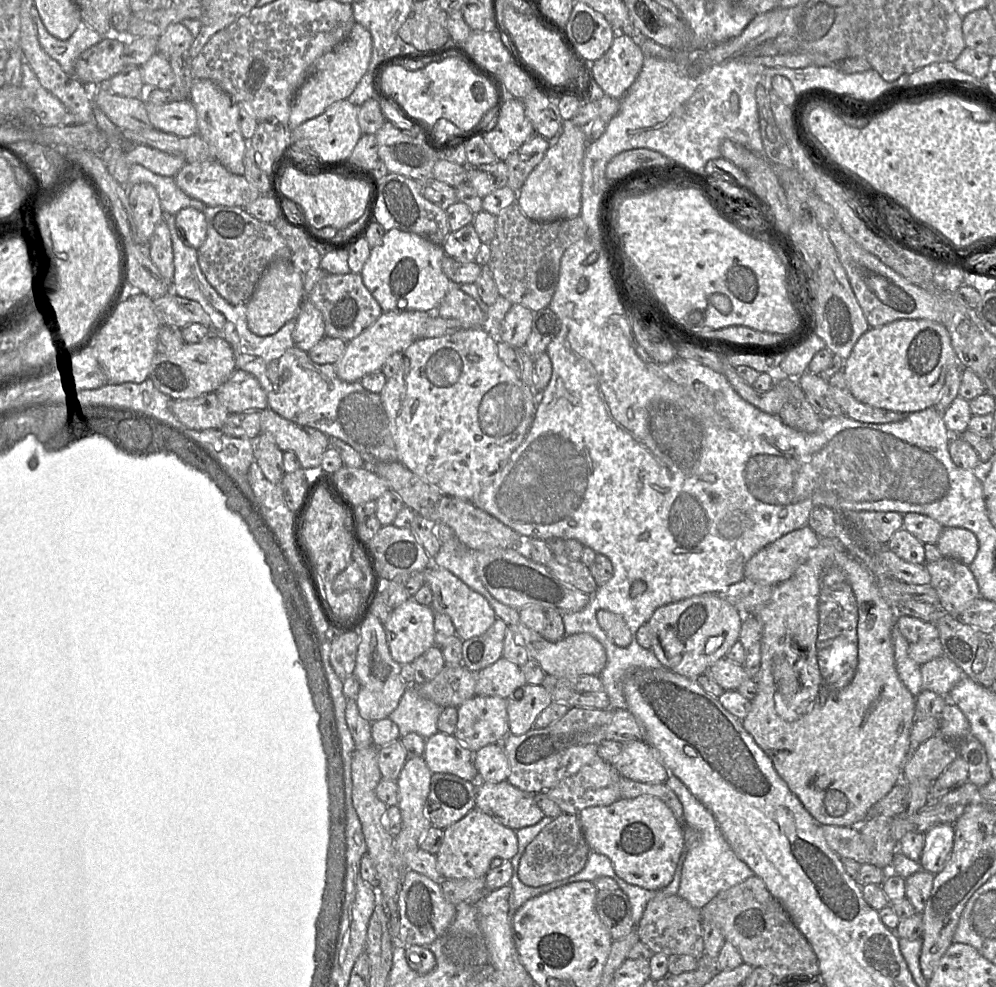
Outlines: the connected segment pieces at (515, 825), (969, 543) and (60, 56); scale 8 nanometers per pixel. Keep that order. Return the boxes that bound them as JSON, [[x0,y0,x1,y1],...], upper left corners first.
[[475,780,545,831],[936,527,979,566],[32,6,103,76]]

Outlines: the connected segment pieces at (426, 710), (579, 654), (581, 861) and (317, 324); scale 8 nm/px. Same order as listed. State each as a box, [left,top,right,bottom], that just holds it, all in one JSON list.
[[389,684,445,739],[509,622,607,677],[519,813,591,887],[292,301,325,352]]

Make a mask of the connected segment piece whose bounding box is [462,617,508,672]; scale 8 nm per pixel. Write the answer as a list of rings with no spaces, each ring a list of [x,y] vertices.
[[[497,617],[485,633],[464,640],[462,664],[470,671],[478,672],[500,659],[507,627],[508,625]]]

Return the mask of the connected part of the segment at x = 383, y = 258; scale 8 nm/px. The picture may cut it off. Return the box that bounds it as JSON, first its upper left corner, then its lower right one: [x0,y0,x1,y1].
[360,229,451,312]

